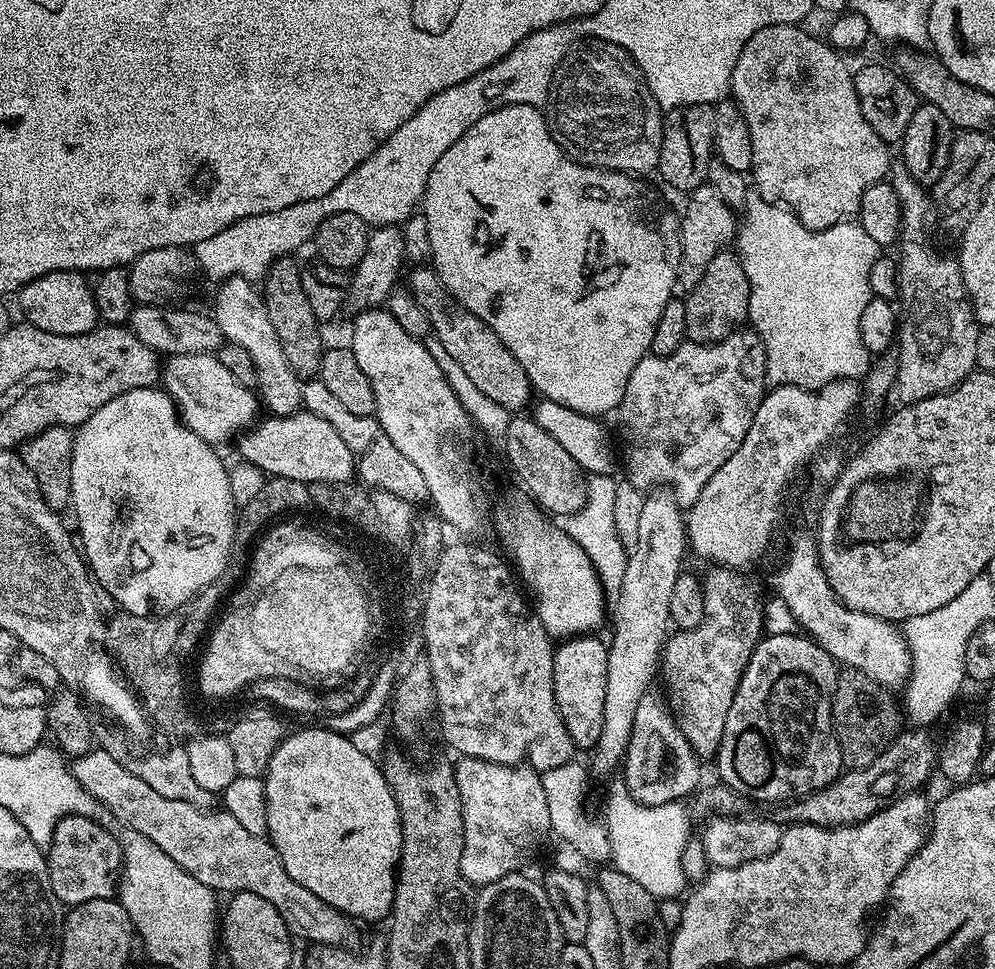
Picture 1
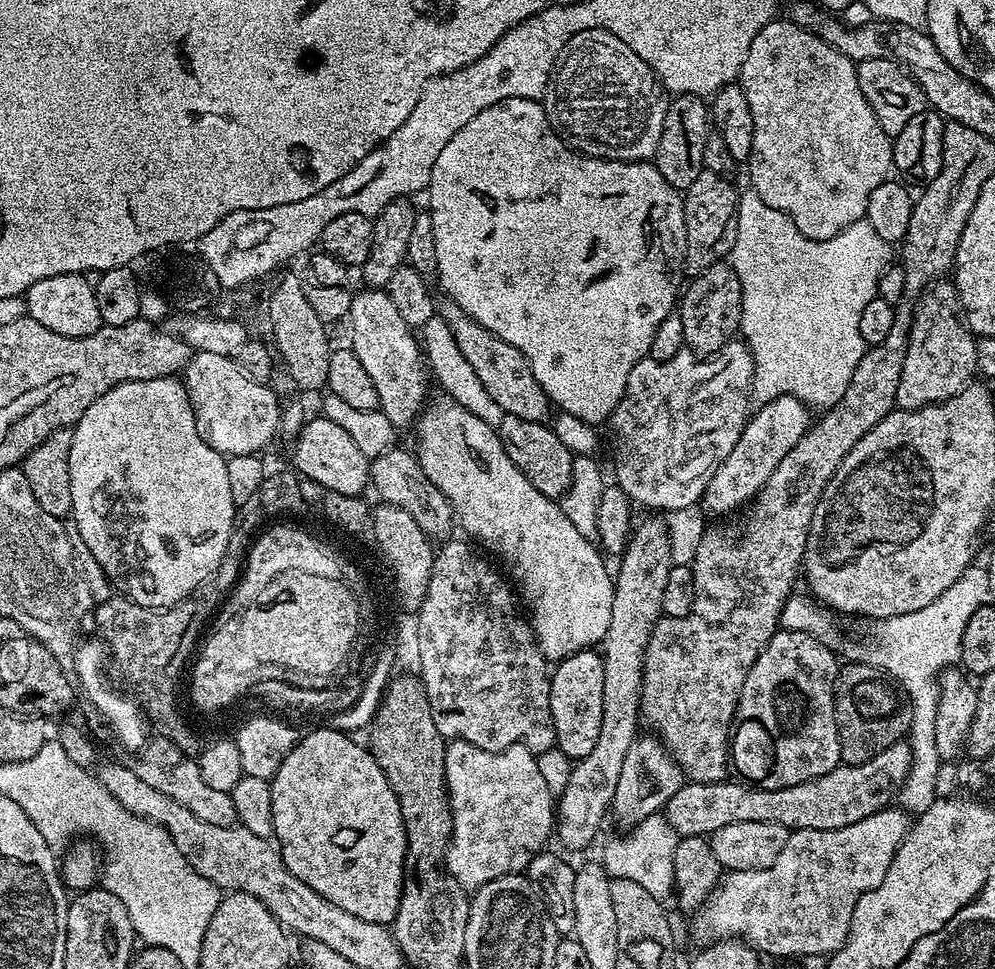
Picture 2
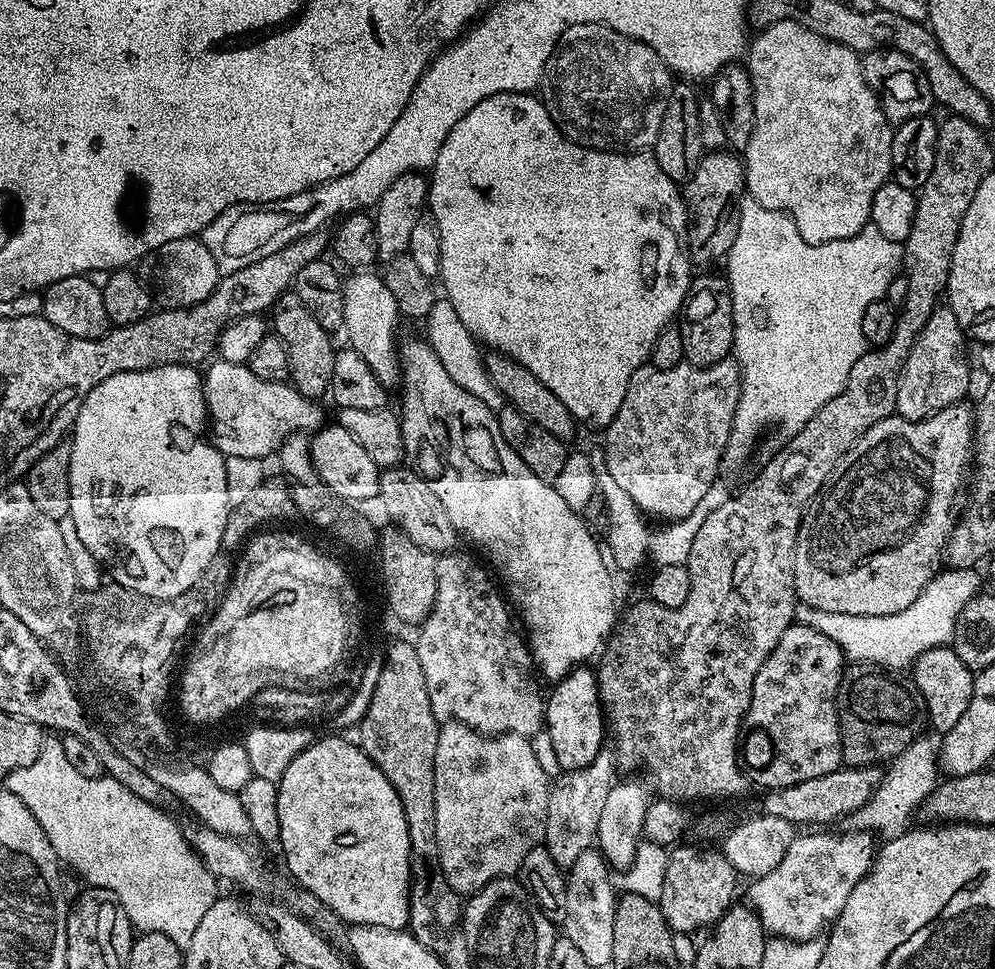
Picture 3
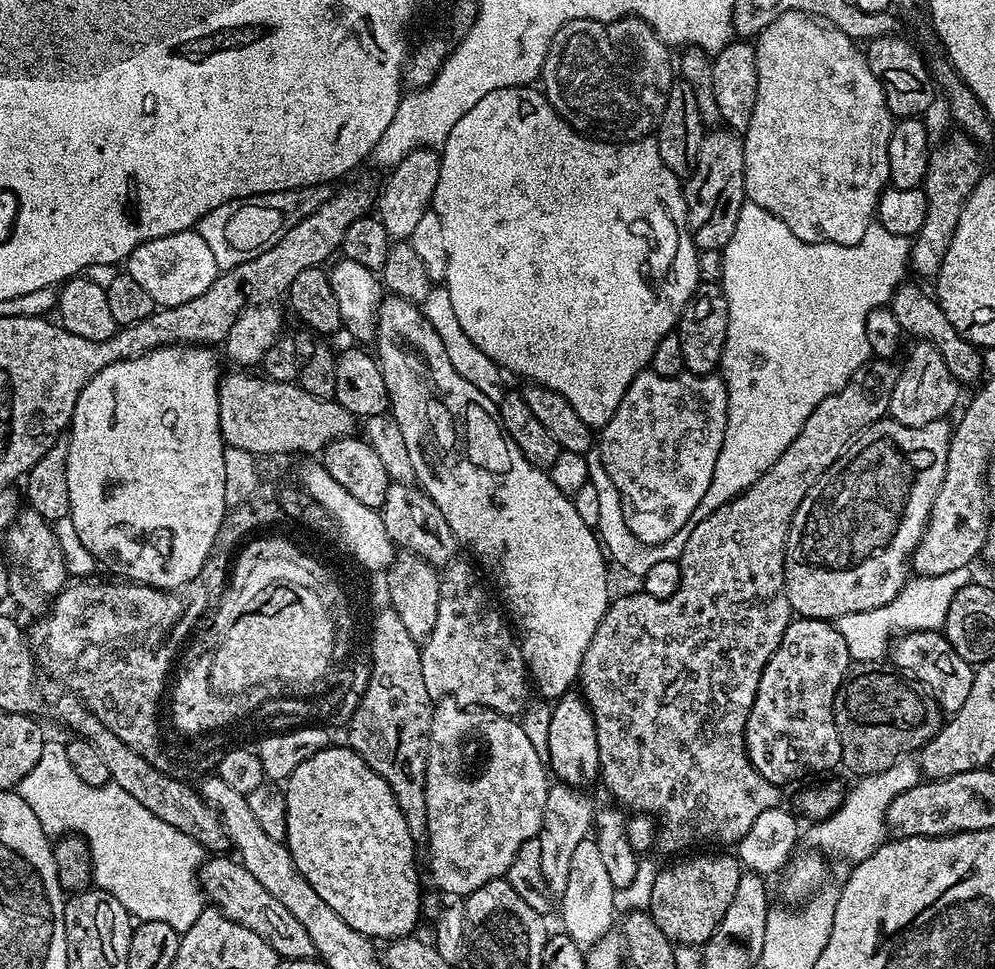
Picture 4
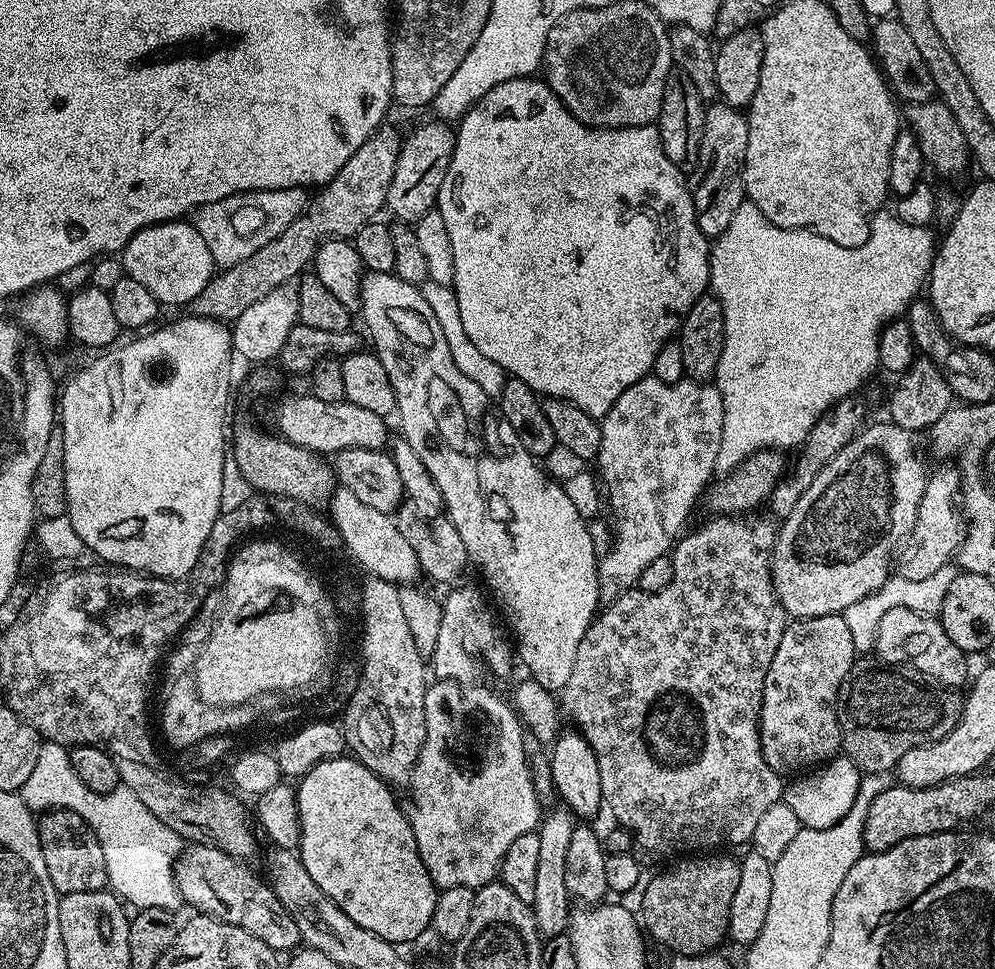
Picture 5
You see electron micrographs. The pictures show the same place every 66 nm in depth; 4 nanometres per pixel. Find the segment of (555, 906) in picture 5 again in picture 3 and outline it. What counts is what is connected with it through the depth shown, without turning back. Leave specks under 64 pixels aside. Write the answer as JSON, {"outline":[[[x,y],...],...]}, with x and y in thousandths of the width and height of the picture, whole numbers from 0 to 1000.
{"outline":[[[605,774],[593,791],[564,796],[554,806],[549,832],[549,852],[546,874],[553,877],[553,885],[561,894],[571,898],[586,878],[599,871],[601,844],[605,841],[605,831],[613,820],[616,809],[620,808],[621,785],[614,775]]]}

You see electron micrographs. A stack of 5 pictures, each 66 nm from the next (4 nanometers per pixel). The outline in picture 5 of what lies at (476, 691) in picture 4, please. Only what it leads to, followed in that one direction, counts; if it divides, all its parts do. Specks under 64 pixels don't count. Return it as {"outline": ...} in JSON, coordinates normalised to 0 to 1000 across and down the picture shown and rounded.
{"outline":[[[466,603],[463,607],[452,608],[450,616],[445,616],[444,647],[440,650],[440,667],[436,667],[436,675],[432,679],[432,693],[433,697],[435,693],[435,699],[463,704],[477,703],[474,701],[478,698],[478,681],[470,673],[482,673],[483,679],[490,684],[491,691],[498,698],[507,698],[514,691],[515,679],[517,683],[516,666],[510,655],[507,657],[503,653],[503,648],[490,628],[491,620],[487,612],[483,611]]]}

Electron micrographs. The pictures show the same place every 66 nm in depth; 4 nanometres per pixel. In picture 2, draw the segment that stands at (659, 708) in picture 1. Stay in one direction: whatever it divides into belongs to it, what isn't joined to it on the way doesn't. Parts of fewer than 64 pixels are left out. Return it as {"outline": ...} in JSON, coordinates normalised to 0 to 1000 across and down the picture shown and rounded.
{"outline":[[[640,759],[633,774],[629,774],[629,782],[625,786],[625,799],[621,799],[621,815],[617,815],[617,824],[613,831],[614,841],[616,843],[619,841],[620,848],[628,852],[640,850],[660,841],[689,808],[687,798],[667,771],[667,765],[658,759],[650,759]]]}

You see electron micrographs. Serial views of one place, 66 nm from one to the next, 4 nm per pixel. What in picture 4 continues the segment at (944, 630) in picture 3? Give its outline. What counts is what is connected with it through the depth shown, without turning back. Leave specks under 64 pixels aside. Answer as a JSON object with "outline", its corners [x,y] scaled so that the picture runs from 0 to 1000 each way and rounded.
{"outline":[[[968,586],[955,588],[955,592],[921,594],[914,598],[906,611],[897,619],[890,621],[890,625],[882,625],[878,630],[869,632],[846,634],[838,643],[842,654],[850,658],[850,671],[853,678],[857,682],[884,681],[887,677],[889,680],[894,669],[894,662],[902,654],[940,652],[948,649],[951,630],[955,630],[955,621],[959,621],[959,613],[963,613],[967,605],[978,602],[979,594],[975,591],[973,586]]]}

